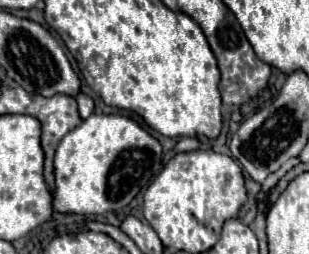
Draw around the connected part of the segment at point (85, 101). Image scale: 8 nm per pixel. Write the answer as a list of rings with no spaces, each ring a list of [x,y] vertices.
[[[78,92],[78,94],[76,94],[76,102],[78,102],[80,116],[82,116],[82,118],[88,118],[88,116],[92,114],[92,110],[94,110],[94,102],[92,102],[92,98],[86,96],[84,92]]]

